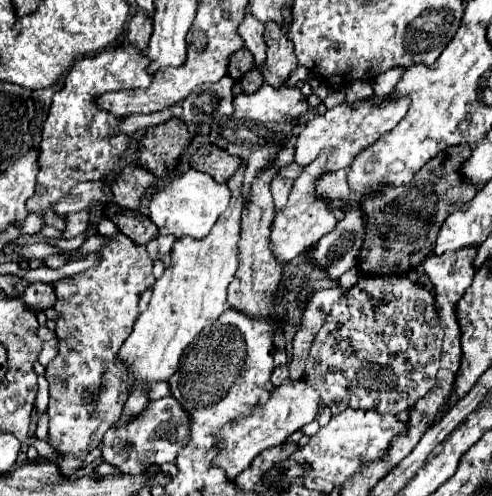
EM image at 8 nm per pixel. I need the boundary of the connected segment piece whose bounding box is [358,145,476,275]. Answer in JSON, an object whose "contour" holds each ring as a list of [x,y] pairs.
{"contour":[[[468,145],[444,149],[442,153],[438,153],[438,157],[430,159],[414,175],[414,181],[410,185],[388,187],[378,195],[366,197],[364,213],[368,215],[368,223],[366,223],[366,237],[362,243],[362,253],[358,257],[358,271],[362,275],[404,275],[404,273],[416,269],[422,261],[426,261],[426,257],[430,257],[434,253],[434,241],[436,241],[438,229],[442,227],[446,217],[476,195],[476,189],[466,185],[462,181],[462,177],[458,177],[458,165],[462,165],[462,161],[466,161],[466,155],[470,155]]]}

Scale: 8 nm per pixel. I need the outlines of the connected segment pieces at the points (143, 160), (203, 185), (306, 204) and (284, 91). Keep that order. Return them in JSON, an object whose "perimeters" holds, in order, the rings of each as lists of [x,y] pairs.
{"perimeters":[[[[172,117],[170,121],[148,127],[146,133],[138,139],[138,163],[160,179],[174,169],[190,139],[192,137],[182,119]]],[[[188,169],[148,197],[148,217],[158,227],[160,235],[190,235],[194,239],[200,239],[210,233],[212,225],[218,221],[218,215],[224,213],[228,203],[230,189],[226,189],[224,183],[216,183],[212,177],[206,177],[206,173]]],[[[318,157],[314,159],[294,181],[294,187],[290,191],[288,203],[286,207],[276,211],[276,217],[270,225],[270,251],[274,255],[274,259],[284,265],[288,261],[292,261],[294,257],[298,257],[300,253],[304,253],[310,245],[314,245],[322,235],[330,233],[330,229],[334,229],[336,225],[336,217],[330,213],[328,201],[322,201],[320,197],[316,197],[316,183],[320,179],[320,173],[326,165],[326,157]]],[[[262,85],[252,95],[236,95],[234,97],[234,113],[230,117],[222,117],[222,121],[212,121],[210,125],[210,143],[226,149],[230,155],[242,157],[248,161],[246,165],[246,177],[244,177],[244,199],[250,191],[250,181],[254,181],[254,173],[266,165],[266,157],[270,157],[270,149],[274,145],[282,145],[292,129],[292,123],[308,111],[308,103],[298,87],[270,87]]]]}

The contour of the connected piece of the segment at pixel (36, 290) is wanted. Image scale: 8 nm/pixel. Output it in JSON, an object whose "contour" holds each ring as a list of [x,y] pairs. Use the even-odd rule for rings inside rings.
{"contour":[[[30,283],[30,285],[26,287],[22,299],[24,299],[24,305],[26,305],[28,309],[46,311],[48,307],[54,305],[56,295],[54,295],[52,285],[46,285],[46,283]]]}

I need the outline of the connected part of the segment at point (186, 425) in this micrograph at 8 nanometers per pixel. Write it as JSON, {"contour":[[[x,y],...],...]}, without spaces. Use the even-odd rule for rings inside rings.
{"contour":[[[164,397],[158,401],[150,401],[146,409],[138,417],[130,419],[126,427],[110,427],[104,433],[100,451],[110,465],[118,467],[122,473],[136,475],[140,471],[146,471],[150,465],[172,463],[174,457],[178,455],[178,449],[186,445],[188,437],[190,437],[190,419],[186,417],[178,401],[174,401],[172,397]]]}

